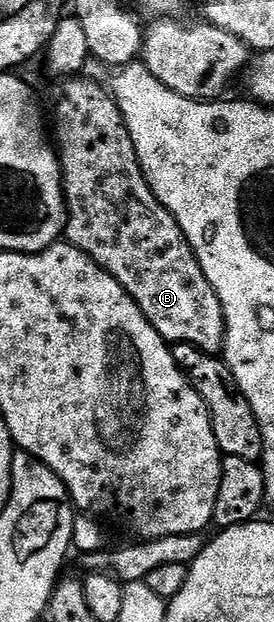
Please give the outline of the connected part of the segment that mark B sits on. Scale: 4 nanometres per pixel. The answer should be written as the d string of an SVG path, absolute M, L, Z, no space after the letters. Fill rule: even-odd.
M68 79L63 82L64 98L56 105L56 137L54 133L54 148L60 158L60 178L64 184L66 220L64 222L63 236L66 238L67 244L81 249L84 254L94 259L94 263L101 265L111 277L118 279L120 286L138 303L142 315L146 315L146 319L152 324L154 331L158 331L158 335L162 335L165 341L178 345L193 345L207 353L219 354L224 348L226 327L224 326L222 303L218 299L214 287L210 287L210 283L206 279L206 275L196 258L196 252L190 247L186 235L178 227L178 223L170 215L170 211L166 211L166 207L162 207L162 203L156 198L154 191L148 186L148 181L144 178L144 172L136 154L136 148L130 139L130 131L124 126L122 111L118 111L118 103L112 98L111 93L108 92L103 84L100 84L100 86L95 85L92 81L80 80L84 79Z

